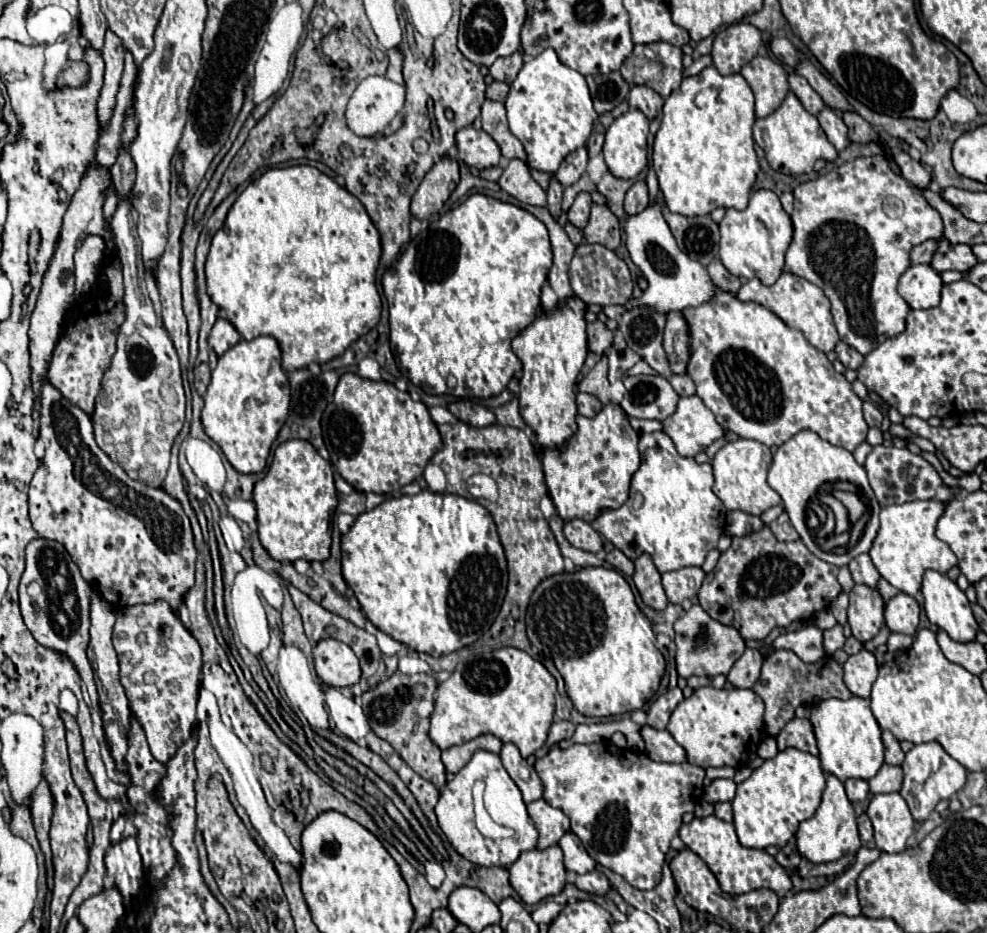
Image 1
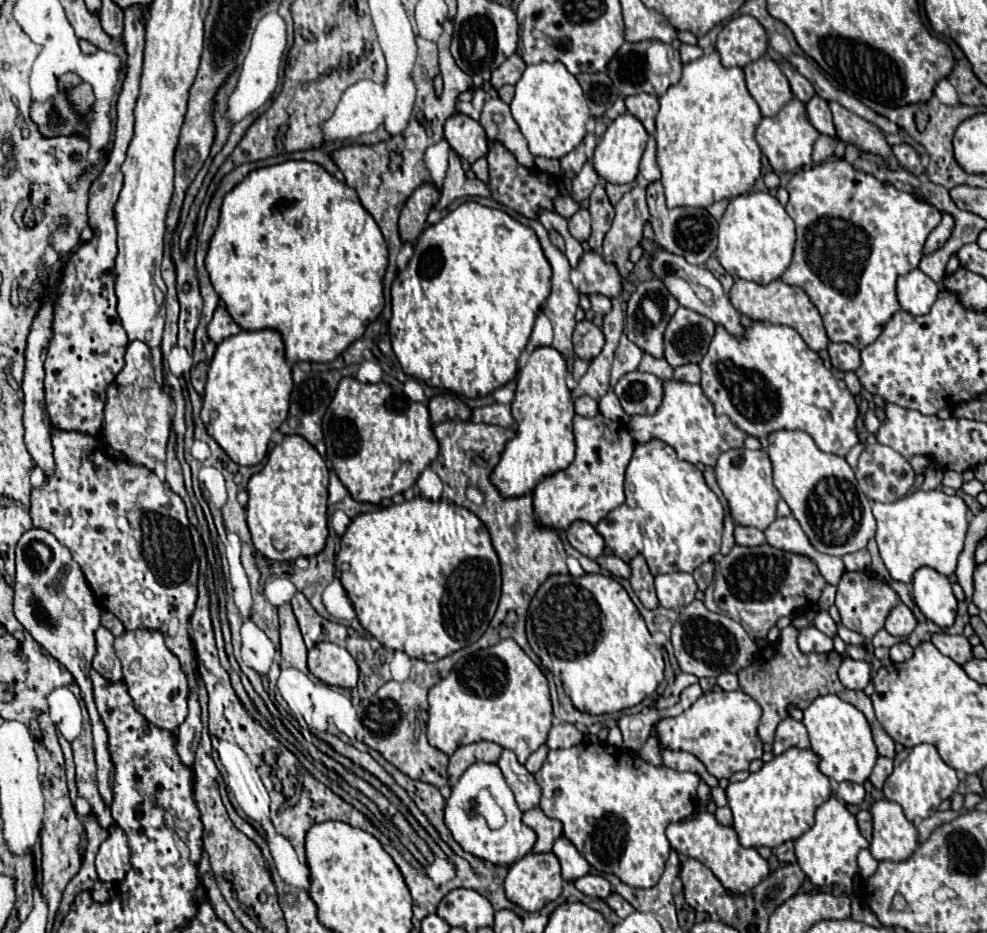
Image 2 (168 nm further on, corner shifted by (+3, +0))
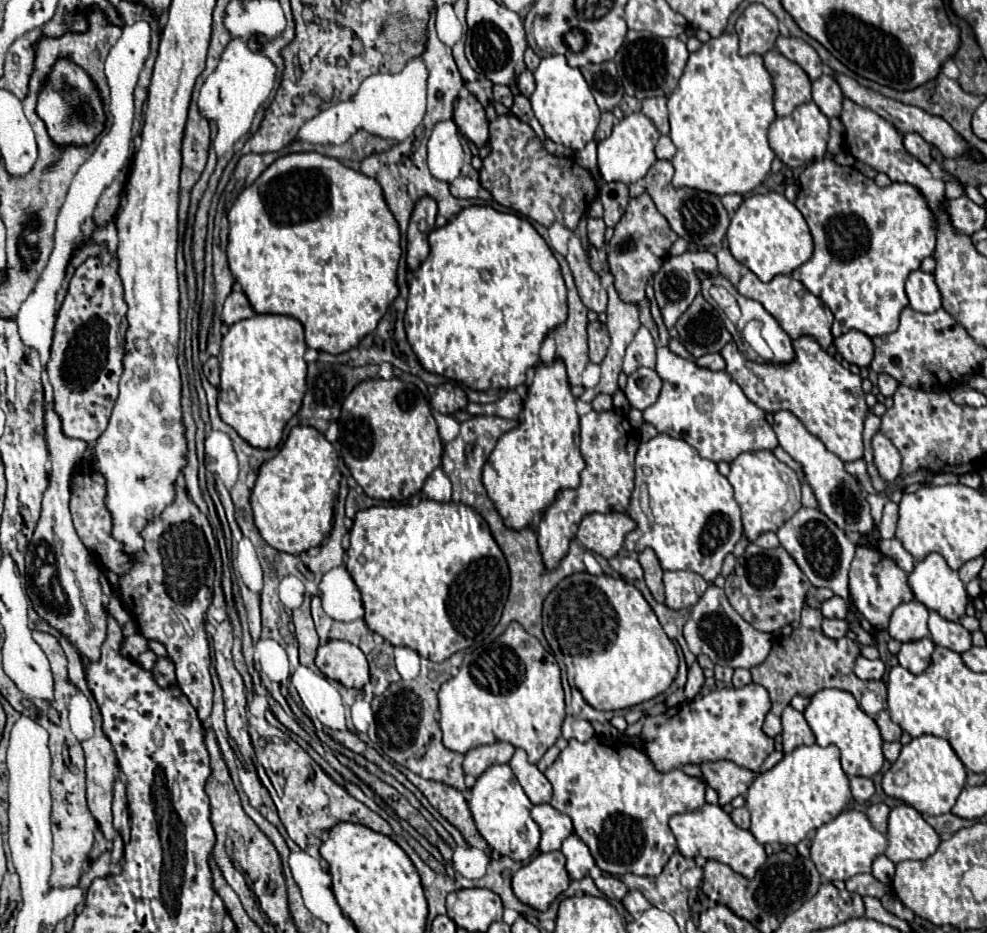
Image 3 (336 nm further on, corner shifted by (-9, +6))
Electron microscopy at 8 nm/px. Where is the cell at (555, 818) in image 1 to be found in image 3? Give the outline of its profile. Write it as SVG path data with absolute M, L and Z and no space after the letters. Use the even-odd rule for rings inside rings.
M538 804L532 808L532 818L542 830L542 840L540 840L540 852L552 852L560 850L560 844L564 838L568 838L574 828L570 816L558 812L550 804Z

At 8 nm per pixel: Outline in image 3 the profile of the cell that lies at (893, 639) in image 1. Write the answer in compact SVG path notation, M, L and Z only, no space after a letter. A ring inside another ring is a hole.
M922 638L922 640L914 640L914 642L904 642L900 652L898 652L898 660L910 672L920 674L920 672L924 672L928 668L932 652L934 652L934 644L932 644L930 638Z

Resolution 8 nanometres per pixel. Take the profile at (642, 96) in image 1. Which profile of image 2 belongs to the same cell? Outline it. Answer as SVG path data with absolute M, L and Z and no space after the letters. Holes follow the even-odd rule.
M636 94L632 98L626 98L626 108L628 108L628 114L636 116L642 122L642 126L646 128L646 132L650 136L656 134L654 118L658 114L658 96L652 96L652 94Z

